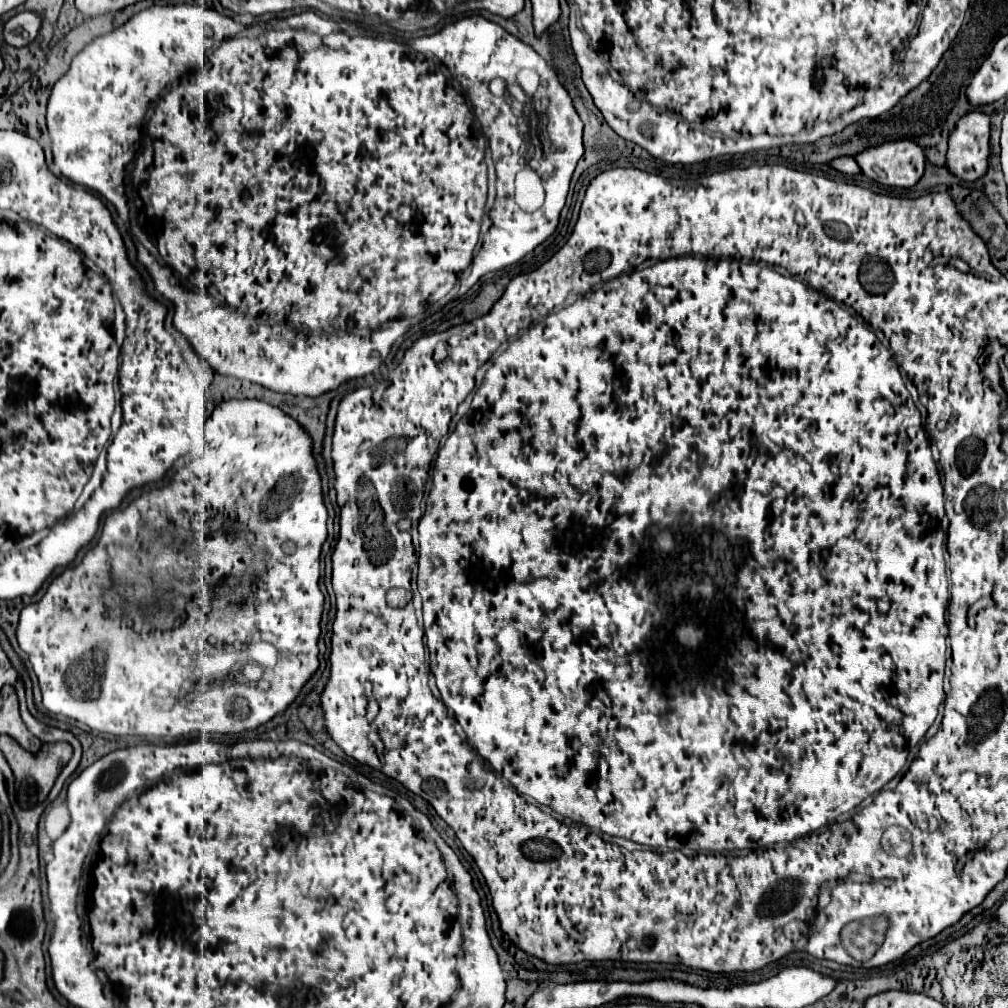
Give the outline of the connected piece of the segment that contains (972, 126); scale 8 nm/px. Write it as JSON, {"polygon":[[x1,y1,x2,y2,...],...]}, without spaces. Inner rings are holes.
{"polygon":[[965,113,949,135,945,167,961,181,977,181,989,169,989,115]]}

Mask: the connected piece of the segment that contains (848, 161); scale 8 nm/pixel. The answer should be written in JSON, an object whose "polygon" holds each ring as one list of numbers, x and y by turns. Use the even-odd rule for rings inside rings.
{"polygon":[[839,157,839,159,831,161,831,167,835,167,837,171,841,171,845,175,857,175,857,173,861,173,861,169,859,169,859,165,857,165,857,161,853,157]]}

